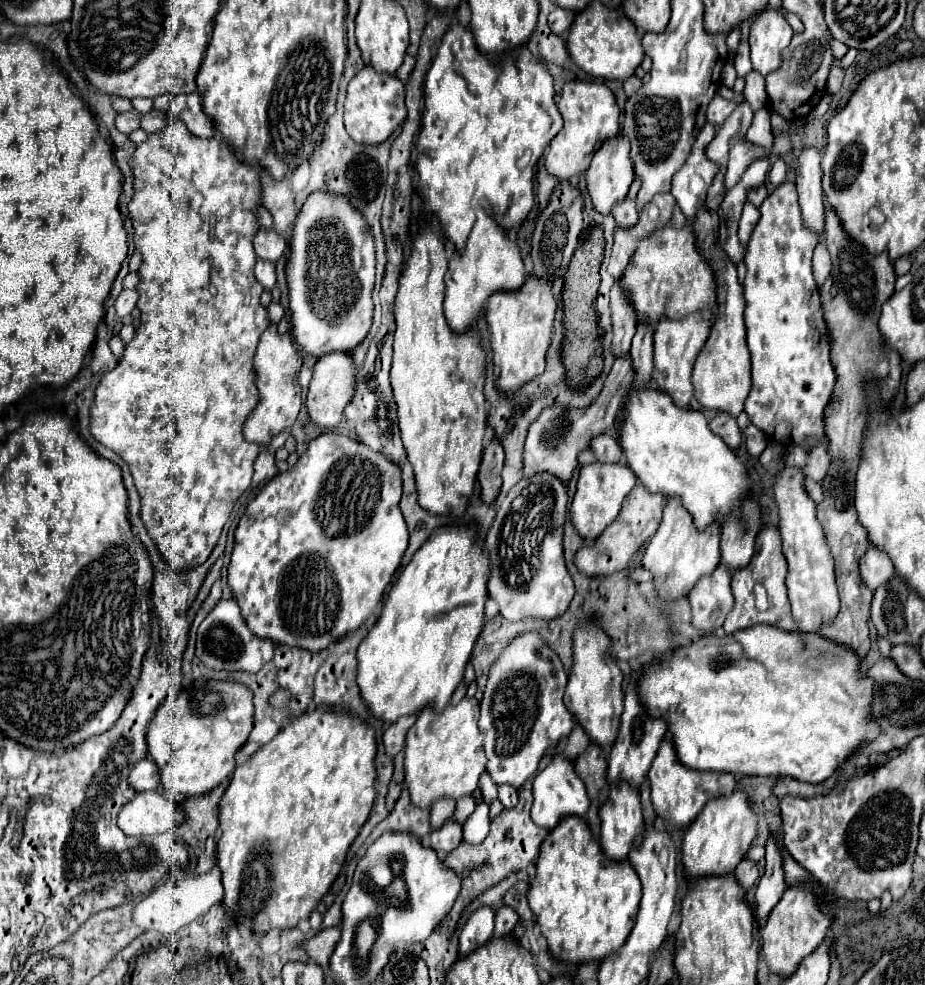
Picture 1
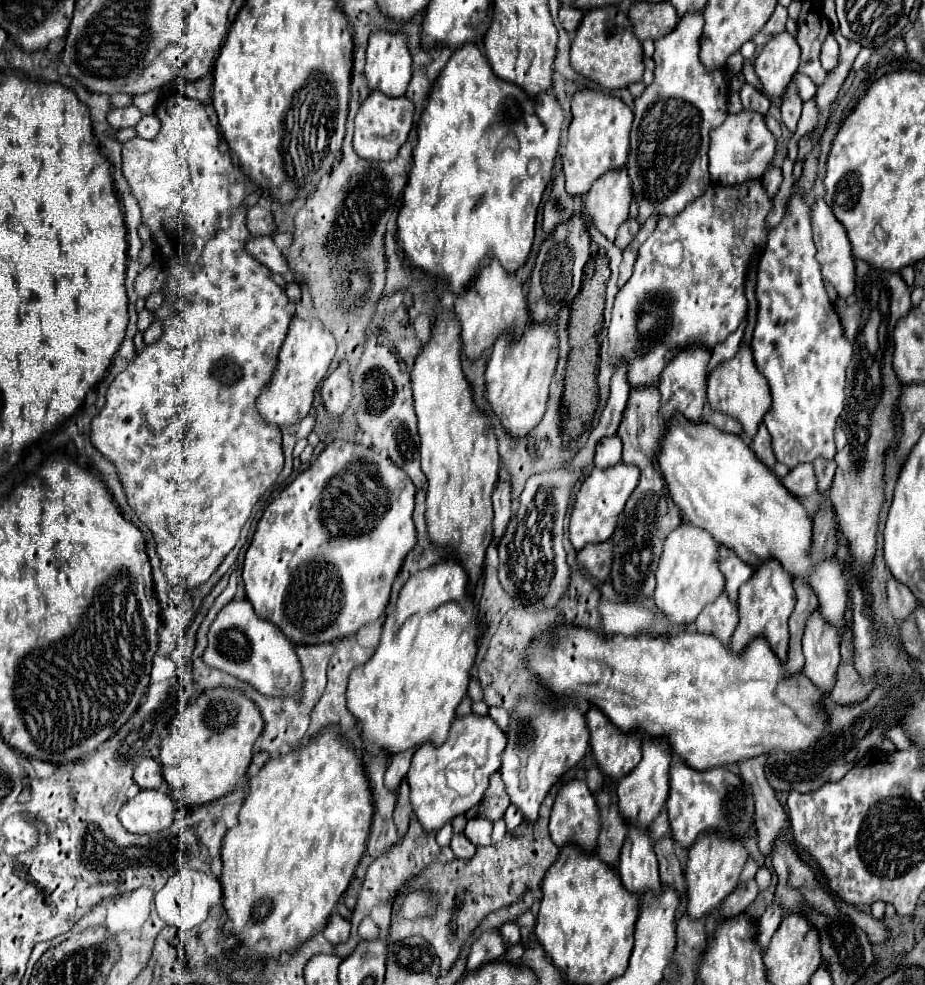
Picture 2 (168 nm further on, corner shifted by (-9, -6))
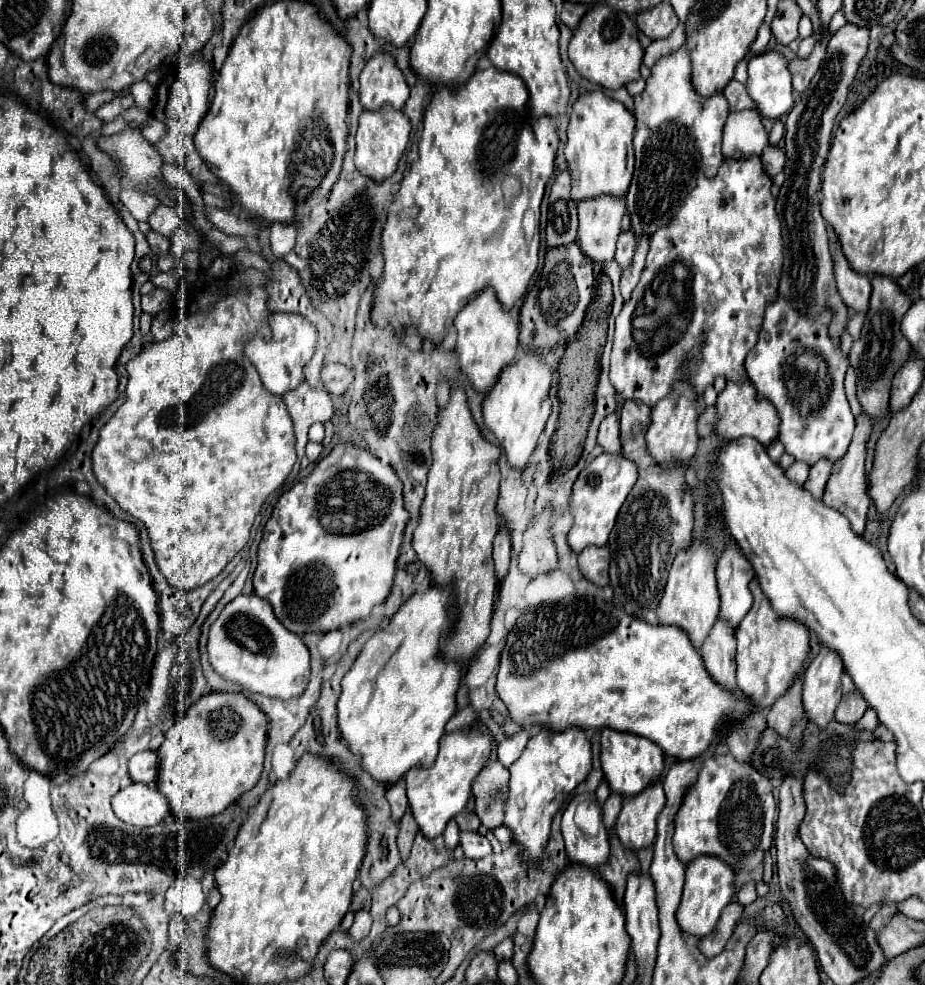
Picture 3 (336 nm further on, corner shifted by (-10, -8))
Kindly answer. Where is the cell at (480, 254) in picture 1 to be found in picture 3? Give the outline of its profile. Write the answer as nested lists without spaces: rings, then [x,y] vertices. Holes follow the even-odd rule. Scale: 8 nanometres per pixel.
[[[491,291],[479,293],[473,301],[469,301],[455,317],[455,329],[457,329],[457,343],[455,353],[459,355],[459,369],[467,379],[471,381],[475,391],[487,393],[489,387],[493,387],[505,367],[511,365],[517,347],[519,347],[519,325],[517,319],[505,311],[499,309],[499,301],[495,301],[495,295]]]

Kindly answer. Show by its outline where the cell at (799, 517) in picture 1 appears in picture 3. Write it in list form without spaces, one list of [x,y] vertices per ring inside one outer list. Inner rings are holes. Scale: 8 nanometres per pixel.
[[[821,647],[803,677],[803,707],[807,719],[821,729],[833,721],[841,701],[841,675],[843,665],[835,651]]]

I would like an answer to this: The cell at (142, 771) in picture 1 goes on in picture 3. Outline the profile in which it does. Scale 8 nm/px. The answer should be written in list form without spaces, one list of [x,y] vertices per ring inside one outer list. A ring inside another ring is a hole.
[[[141,751],[135,753],[129,761],[129,775],[133,781],[139,783],[153,783],[159,771],[159,755],[155,751]]]

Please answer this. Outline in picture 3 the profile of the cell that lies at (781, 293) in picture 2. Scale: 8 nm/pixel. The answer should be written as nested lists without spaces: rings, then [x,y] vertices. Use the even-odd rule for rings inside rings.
[[[779,297],[779,301],[767,305],[763,333],[745,361],[757,397],[771,401],[781,417],[779,441],[785,445],[785,453],[807,465],[815,465],[819,459],[835,461],[843,457],[855,429],[845,395],[849,359],[831,341],[827,333],[829,319],[831,315],[825,313],[817,321],[811,321]],[[825,365],[827,369],[823,369]]]

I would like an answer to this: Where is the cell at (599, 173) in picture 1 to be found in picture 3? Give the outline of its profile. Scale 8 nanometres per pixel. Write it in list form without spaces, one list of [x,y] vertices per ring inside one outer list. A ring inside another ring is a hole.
[[[595,197],[579,203],[579,247],[593,263],[607,263],[615,255],[615,243],[621,233],[621,217],[625,213],[625,201],[621,197]]]

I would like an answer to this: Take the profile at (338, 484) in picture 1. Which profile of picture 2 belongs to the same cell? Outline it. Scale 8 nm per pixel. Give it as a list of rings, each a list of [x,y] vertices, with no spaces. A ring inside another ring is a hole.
[[[348,441],[330,443],[306,471],[302,471],[290,485],[286,485],[280,491],[280,495],[266,507],[262,519],[258,521],[256,533],[246,551],[246,561],[244,561],[244,571],[242,571],[246,599],[252,603],[256,615],[264,621],[270,621],[272,625],[276,623],[278,629],[296,645],[322,645],[322,643],[340,641],[348,635],[356,635],[360,627],[374,623],[384,613],[384,609],[390,601],[392,583],[404,565],[406,555],[416,545],[416,529],[414,529],[414,521],[412,521],[414,493],[416,493],[416,489],[414,489],[412,481],[408,479],[408,475],[404,475],[400,471],[400,467],[396,467],[388,457],[382,457],[374,449],[362,447],[358,443],[348,443]]]

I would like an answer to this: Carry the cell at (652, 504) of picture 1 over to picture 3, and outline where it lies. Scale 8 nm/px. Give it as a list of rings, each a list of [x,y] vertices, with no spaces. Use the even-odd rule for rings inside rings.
[[[587,547],[579,553],[579,571],[585,579],[595,585],[609,583],[609,549],[607,547]]]

